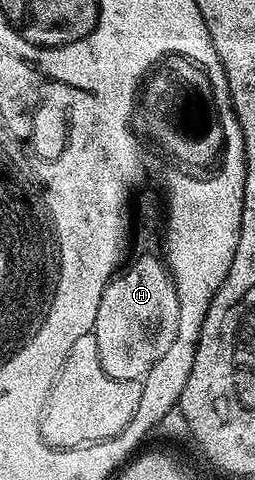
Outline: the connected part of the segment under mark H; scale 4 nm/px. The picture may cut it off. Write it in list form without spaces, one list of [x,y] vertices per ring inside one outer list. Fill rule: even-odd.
[[[155,259],[134,260],[133,265],[127,265],[127,275],[103,295],[103,307],[99,307],[99,343],[97,357],[100,359],[101,369],[117,381],[142,381],[146,379],[149,369],[165,357],[167,343],[171,342],[171,335],[177,335],[179,324],[175,322],[175,307],[179,304],[178,288],[167,283],[167,275],[163,275],[163,267],[155,263]]]

